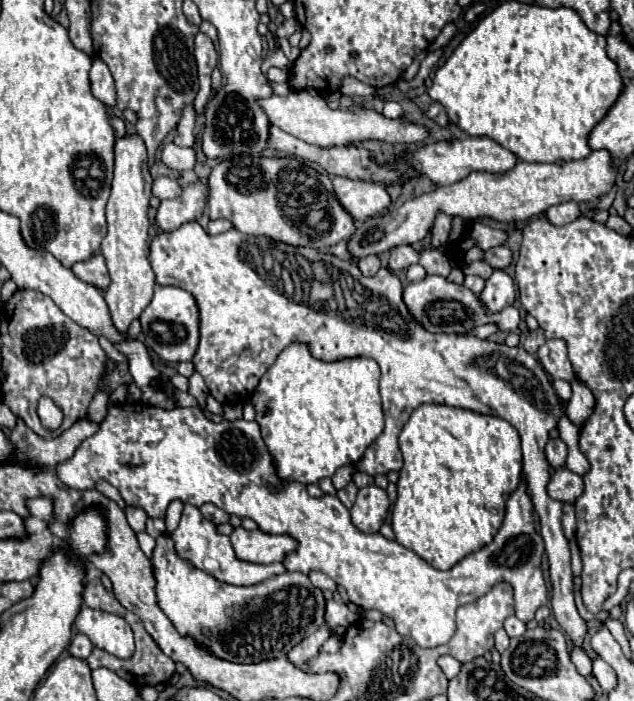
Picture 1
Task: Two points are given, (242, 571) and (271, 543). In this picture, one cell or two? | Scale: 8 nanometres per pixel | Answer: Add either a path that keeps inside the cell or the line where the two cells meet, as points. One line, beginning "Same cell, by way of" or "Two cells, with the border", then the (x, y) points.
Two cells, with the border (229, 535), (232, 546), (236, 551), (236, 556), (240, 560), (261, 565), (283, 562)

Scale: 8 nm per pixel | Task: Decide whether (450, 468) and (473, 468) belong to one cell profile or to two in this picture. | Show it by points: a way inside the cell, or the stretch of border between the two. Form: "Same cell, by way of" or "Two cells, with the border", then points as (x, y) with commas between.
Same cell, by way of (462, 464)

